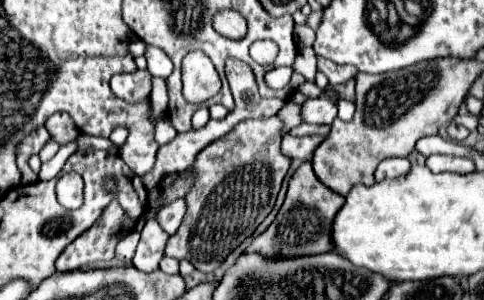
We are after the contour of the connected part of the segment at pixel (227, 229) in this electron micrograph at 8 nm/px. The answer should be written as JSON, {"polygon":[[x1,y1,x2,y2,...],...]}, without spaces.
{"polygon":[[276,116,242,120,198,154,192,166,196,184,186,194,188,210,178,232,168,238,166,256,188,260,200,272,214,272,234,250,234,240,238,248,258,228,270,214,290,166,280,152,280,130,282,122]]}

